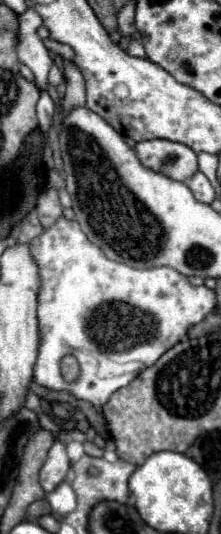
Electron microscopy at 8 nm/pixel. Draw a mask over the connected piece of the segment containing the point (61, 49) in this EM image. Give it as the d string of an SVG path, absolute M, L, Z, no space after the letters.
M44 39L44 45L48 47L48 49L52 49L52 51L56 51L60 57L64 57L64 59L68 59L68 61L74 61L74 53L72 53L72 49L68 47L68 45L62 45L62 43L56 43L56 41L52 41L52 39Z

